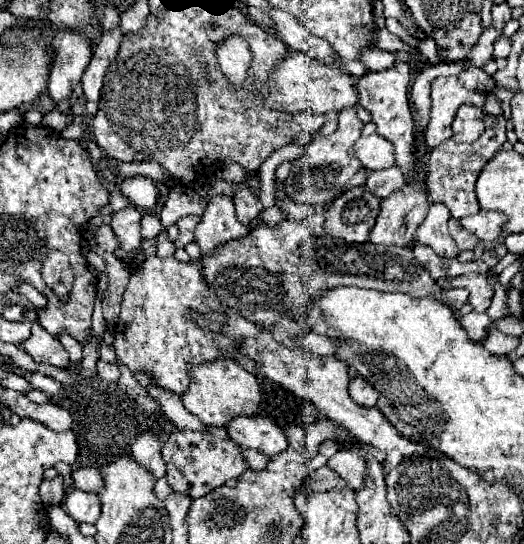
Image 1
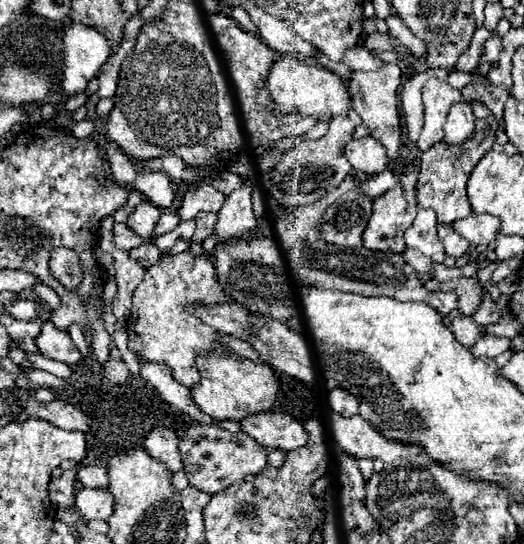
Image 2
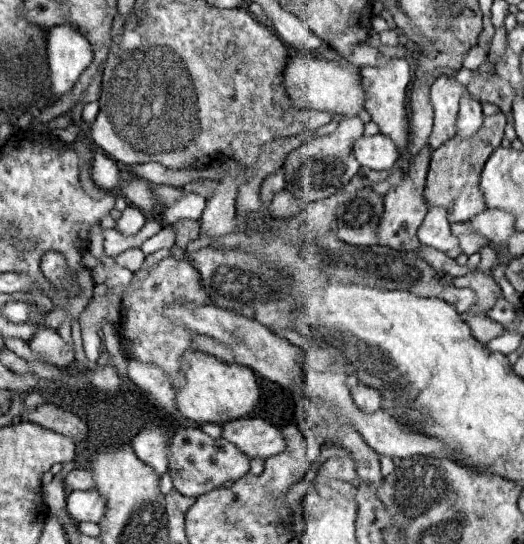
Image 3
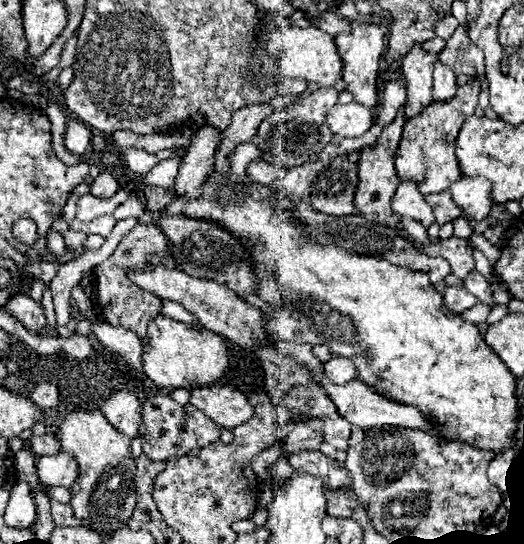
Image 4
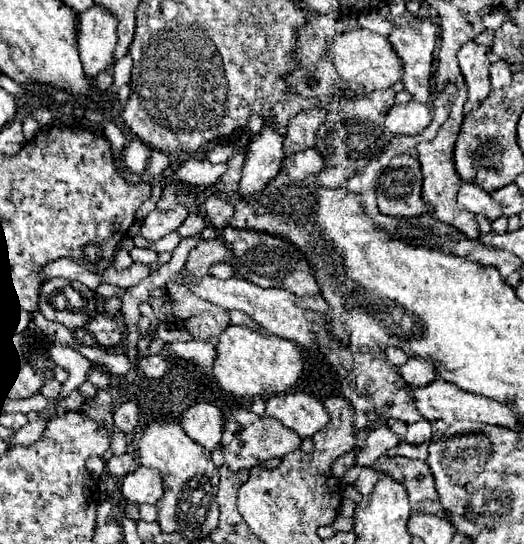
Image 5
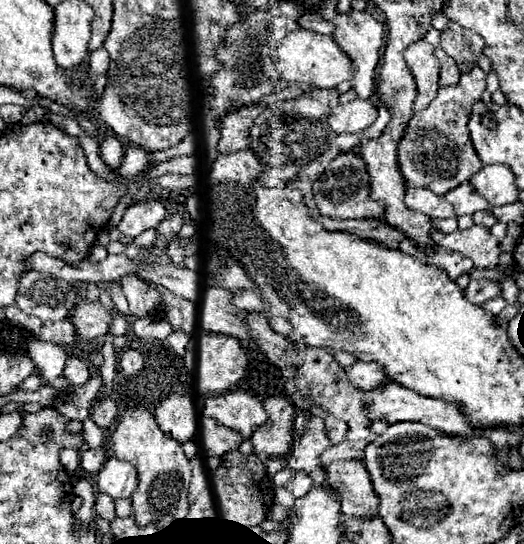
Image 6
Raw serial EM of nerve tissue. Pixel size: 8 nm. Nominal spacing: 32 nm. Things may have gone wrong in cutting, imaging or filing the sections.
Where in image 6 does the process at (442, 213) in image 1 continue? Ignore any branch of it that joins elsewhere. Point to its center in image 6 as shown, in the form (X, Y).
(424, 200)

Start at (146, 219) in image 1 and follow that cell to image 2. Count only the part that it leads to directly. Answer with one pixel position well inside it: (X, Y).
(169, 221)

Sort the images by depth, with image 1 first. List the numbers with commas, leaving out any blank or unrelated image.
1, 2, 3, 4, 5, 6

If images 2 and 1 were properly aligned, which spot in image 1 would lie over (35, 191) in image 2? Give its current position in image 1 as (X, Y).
(26, 194)

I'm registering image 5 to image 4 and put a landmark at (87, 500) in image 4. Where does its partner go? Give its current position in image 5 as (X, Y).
(172, 516)

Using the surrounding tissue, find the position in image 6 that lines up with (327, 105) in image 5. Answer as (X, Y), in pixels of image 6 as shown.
(264, 105)

